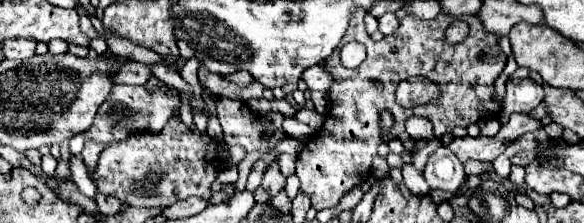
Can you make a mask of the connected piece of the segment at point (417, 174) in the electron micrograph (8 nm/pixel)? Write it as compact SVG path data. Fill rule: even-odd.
M403 165L403 183L415 195L427 195L431 191L427 187L427 181L423 179L421 171L417 171L413 165Z

